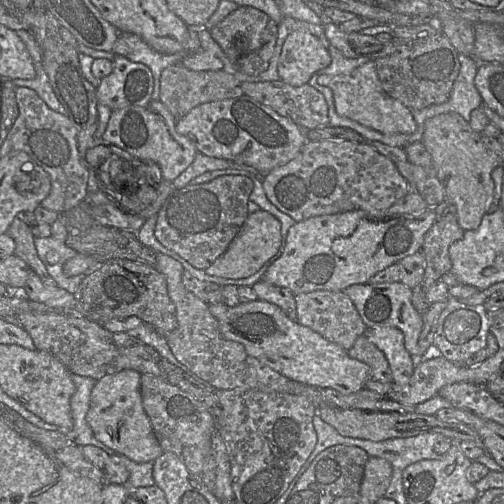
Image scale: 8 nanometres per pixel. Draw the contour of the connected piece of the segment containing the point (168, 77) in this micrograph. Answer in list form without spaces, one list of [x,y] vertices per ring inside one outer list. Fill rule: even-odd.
[[[181,64],[166,67],[160,77],[159,101],[161,101],[176,122],[194,107],[212,101],[237,98],[243,95],[241,83],[231,74],[221,70],[194,71]]]

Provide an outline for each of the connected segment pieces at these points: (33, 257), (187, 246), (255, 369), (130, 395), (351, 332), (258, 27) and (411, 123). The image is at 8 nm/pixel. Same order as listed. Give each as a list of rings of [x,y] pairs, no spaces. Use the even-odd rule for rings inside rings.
[[[15,217],[6,233],[15,242],[14,254],[25,261],[46,286],[56,287],[55,280],[48,274],[46,266],[38,256],[30,226]]]
[[[223,175],[199,185],[187,185],[175,190],[159,212],[154,230],[156,239],[176,252],[197,269],[206,270],[220,257],[236,237],[248,217],[248,200],[254,188],[251,178],[244,175]]]
[[[156,252],[154,267],[165,275],[168,295],[176,307],[177,328],[166,336],[166,341],[180,363],[217,390],[253,389],[291,395],[301,393],[301,386],[305,384],[283,376],[249,355],[241,343],[222,336],[218,321],[211,314],[209,305],[184,287],[182,275],[185,269],[180,262]]]
[[[124,369],[97,380],[86,414],[87,423],[98,441],[137,463],[154,462],[163,453],[143,408],[141,375],[138,371]]]
[[[317,290],[295,295],[297,322],[348,351],[364,334],[364,324],[352,300],[341,291]]]
[[[239,6],[211,28],[209,33],[236,70],[247,75],[258,75],[269,66],[277,40],[278,24],[254,7]]]
[[[373,60],[349,74],[321,74],[317,81],[332,90],[335,109],[341,117],[354,120],[383,134],[412,134],[417,129],[412,111],[383,89]]]

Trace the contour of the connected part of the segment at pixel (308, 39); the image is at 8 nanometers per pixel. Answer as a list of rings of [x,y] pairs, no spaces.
[[[295,30],[283,43],[278,75],[287,84],[301,86],[330,63],[329,51],[316,36],[304,30]]]

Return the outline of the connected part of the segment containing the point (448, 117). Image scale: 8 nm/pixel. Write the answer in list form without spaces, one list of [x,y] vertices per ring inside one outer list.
[[[456,112],[442,113],[428,118],[424,123],[422,142],[432,157],[435,175],[444,186],[445,199],[456,206],[460,227],[465,231],[477,229],[494,197],[492,171],[502,165],[503,157],[488,149],[482,141],[482,134],[475,131],[469,122]]]

